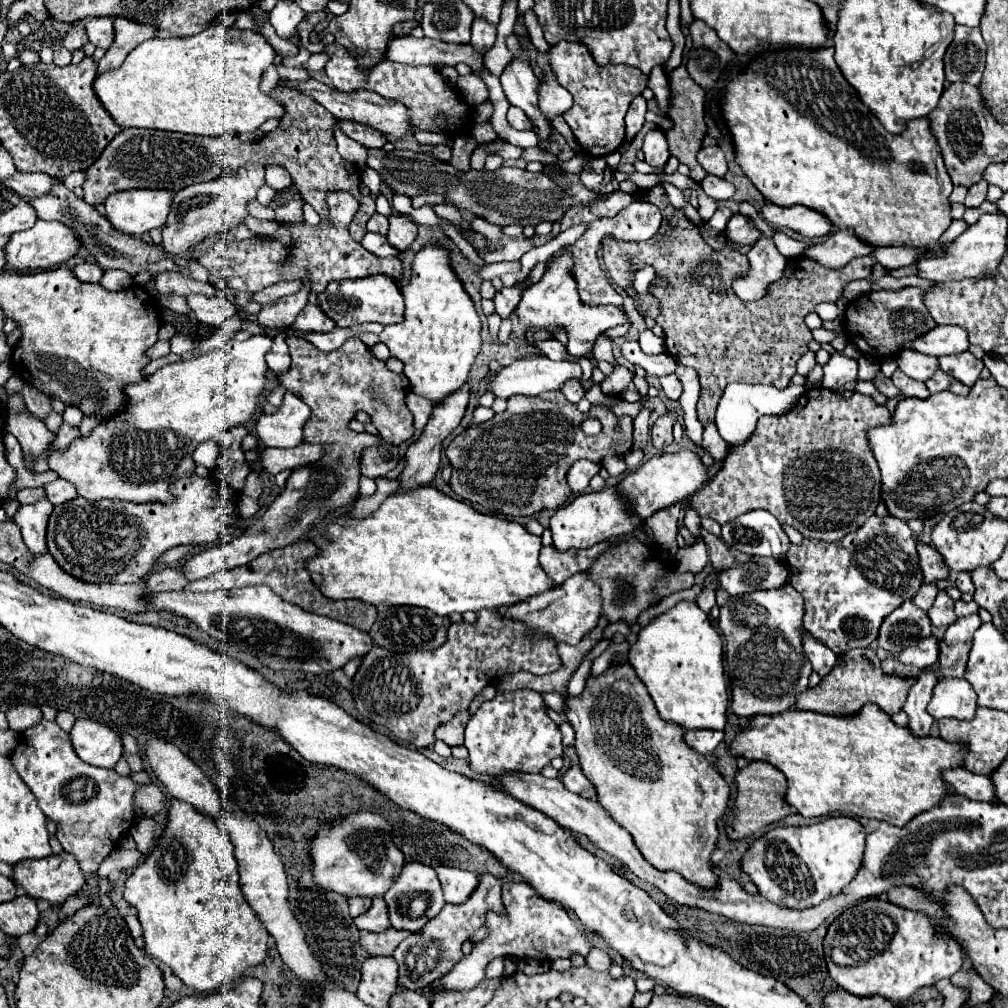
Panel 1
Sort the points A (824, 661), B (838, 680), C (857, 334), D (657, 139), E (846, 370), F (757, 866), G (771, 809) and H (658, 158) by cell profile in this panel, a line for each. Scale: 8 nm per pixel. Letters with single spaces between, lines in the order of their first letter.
A
B
C
D H
E
F
G

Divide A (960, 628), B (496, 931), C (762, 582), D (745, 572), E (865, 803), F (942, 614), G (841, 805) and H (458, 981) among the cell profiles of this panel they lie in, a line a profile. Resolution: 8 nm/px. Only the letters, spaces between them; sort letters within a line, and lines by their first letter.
A
B H
C D
E G
F

